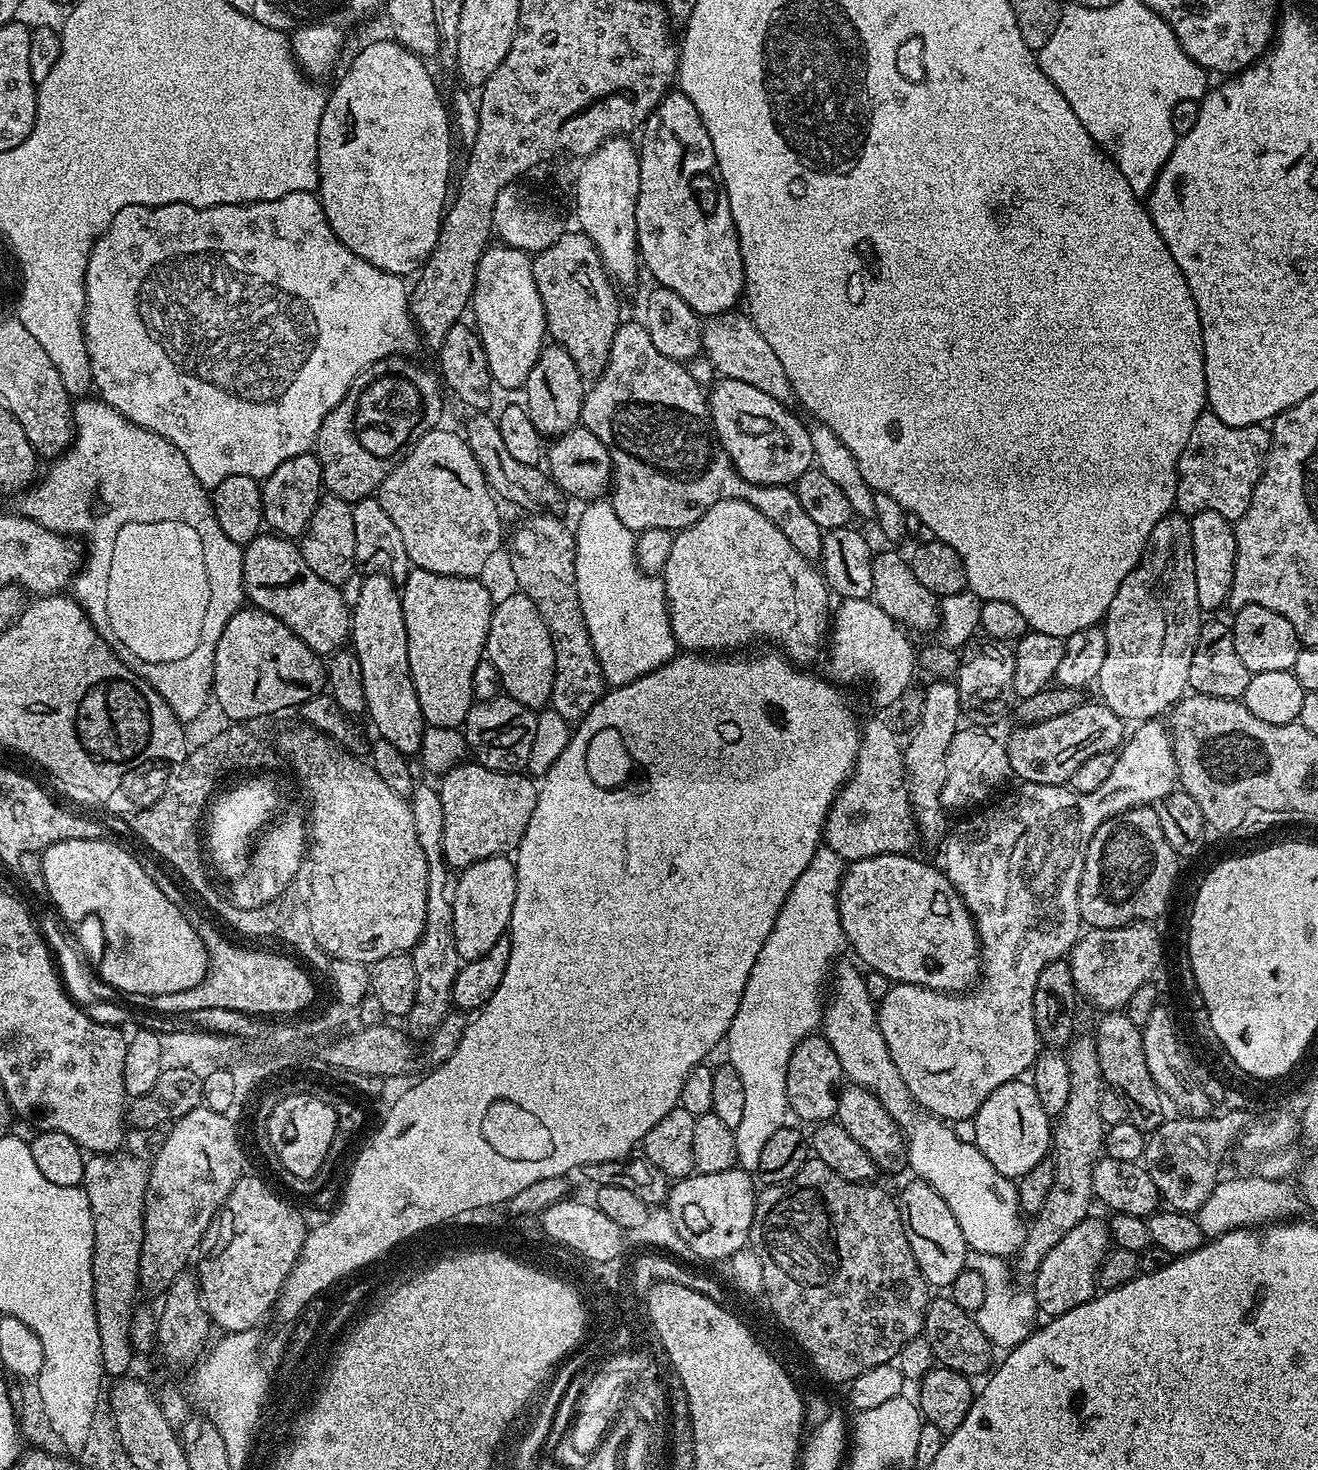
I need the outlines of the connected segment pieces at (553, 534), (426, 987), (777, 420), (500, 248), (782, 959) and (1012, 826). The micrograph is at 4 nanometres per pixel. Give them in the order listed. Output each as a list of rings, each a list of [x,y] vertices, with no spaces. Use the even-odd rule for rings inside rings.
[[[536,512],[516,530],[512,538],[510,568],[517,589],[535,602],[551,636],[555,654],[555,680],[550,706],[572,724],[583,720],[606,691],[606,681],[597,660],[583,616],[576,578],[573,529],[550,512]]]
[[[417,783],[408,800],[408,805],[414,814],[414,831],[418,833],[418,843],[422,845],[422,854],[426,854],[426,926],[422,930],[420,941],[410,950],[410,955],[414,962],[414,974],[416,975],[416,997],[414,998],[414,1006],[408,1011],[406,1023],[408,1023],[409,1028],[407,1028],[407,1031],[413,1037],[416,1035],[421,1036],[421,1038],[427,1038],[431,1036],[432,1031],[441,1024],[453,1007],[452,983],[458,974],[462,961],[460,955],[456,952],[454,938],[452,937],[454,914],[452,913],[450,876],[448,880],[450,869],[448,863],[444,860],[444,846],[442,842],[442,836],[446,830],[446,818],[442,815],[442,798],[440,797],[439,787],[432,785],[431,788],[428,784]]]
[[[720,378],[711,385],[708,397],[708,415],[713,433],[724,453],[730,458],[730,462],[738,470],[746,482],[755,484],[783,484],[795,485],[803,472],[813,467],[812,443],[808,433],[809,425],[803,424],[791,411],[789,405],[770,398],[770,394],[762,394],[758,386],[750,386],[746,382]]]
[[[501,242],[496,246],[485,248],[478,262],[470,316],[473,316],[474,327],[486,350],[493,385],[497,389],[520,390],[527,382],[530,370],[534,370],[534,362],[538,362],[538,354],[546,343],[542,298],[538,298],[538,286],[534,286],[532,256]]]
[[[821,846],[816,849],[814,858],[810,858],[810,866],[806,866],[798,882],[794,882],[794,886],[788,891],[786,902],[770,930],[770,938],[766,938],[762,950],[758,950],[758,958],[754,962],[754,970],[750,970],[750,978],[746,982],[738,1014],[734,1014],[734,1022],[728,1028],[726,1060],[736,1071],[738,1078],[742,1078],[742,1091],[746,1093],[742,1122],[738,1122],[734,1134],[736,1163],[745,1172],[755,1173],[762,1158],[762,1146],[766,1146],[766,1141],[779,1128],[785,1127],[787,1120],[784,1119],[789,1119],[790,1116],[786,1074],[792,1051],[800,1040],[813,1035],[822,1024],[820,991],[824,988],[824,975],[827,972],[829,975],[837,959],[835,956],[846,948],[836,897],[836,893],[840,891],[840,880],[844,876],[845,867],[846,862],[833,848]]]
[[[1155,719],[1135,725],[1136,733],[1133,736],[1131,733],[1123,741],[1113,773],[1102,786],[1098,786],[1098,790],[1082,794],[1063,784],[1021,783],[1020,789],[1010,793],[1001,804],[962,821],[947,833],[942,871],[960,891],[976,922],[982,957],[980,992],[973,991],[973,996],[968,997],[968,994],[933,991],[932,1000],[940,1004],[940,1008],[928,1009],[920,1008],[916,1000],[904,1000],[900,1004],[905,989],[894,986],[878,1004],[880,1028],[888,1049],[893,1054],[900,1054],[903,1048],[908,1051],[908,1064],[912,1068],[903,1069],[904,1080],[911,1086],[916,1103],[933,1116],[939,1116],[945,1122],[973,1118],[980,1104],[986,1102],[998,1086],[1021,1079],[1025,1075],[1023,1072],[1027,1073],[1035,1065],[1038,1037],[1034,1022],[1034,990],[1038,986],[1038,974],[1042,974],[1050,962],[1065,959],[1082,935],[1078,890],[1094,830],[1126,810],[1155,805],[1177,787],[1172,737],[1169,729],[1160,723]],[[924,1056],[928,1056],[932,1069],[920,1076],[916,1068],[923,1066]]]

